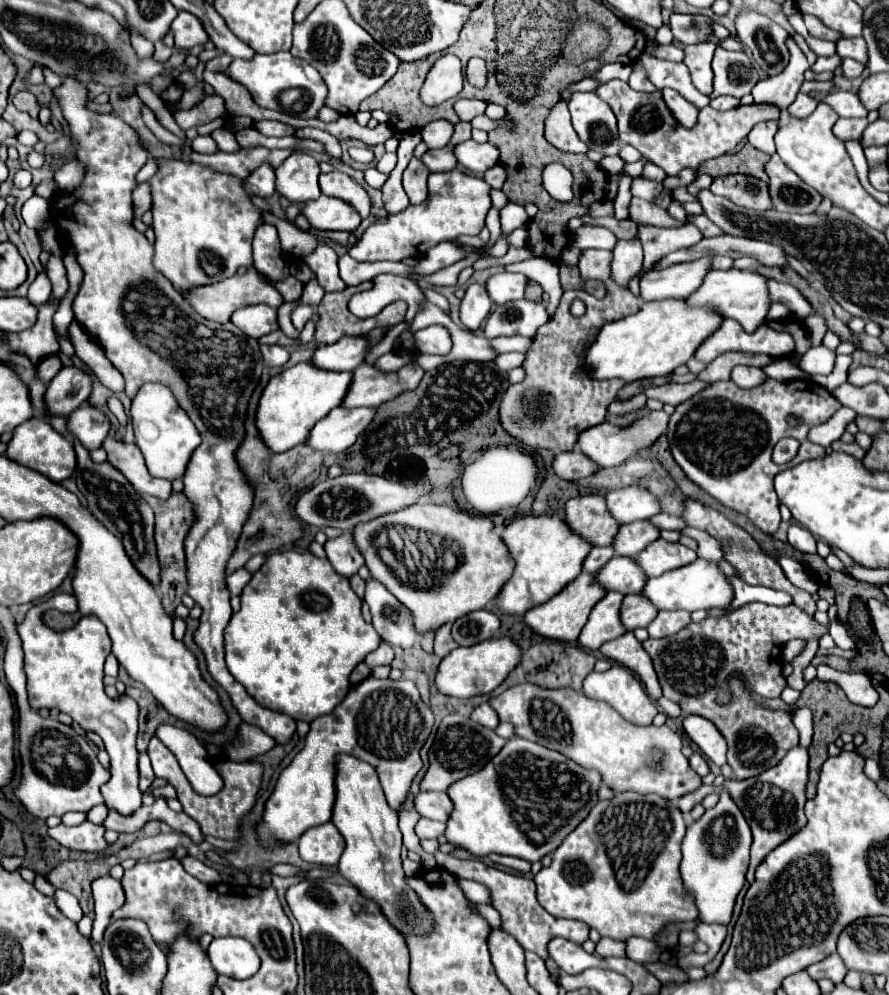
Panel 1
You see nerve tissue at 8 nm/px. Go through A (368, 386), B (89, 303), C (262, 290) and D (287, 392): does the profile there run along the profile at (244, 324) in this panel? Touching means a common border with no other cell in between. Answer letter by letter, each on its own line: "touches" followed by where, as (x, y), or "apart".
A: apart
B: touches (242, 331)
C: touches (253, 304)
D: apart

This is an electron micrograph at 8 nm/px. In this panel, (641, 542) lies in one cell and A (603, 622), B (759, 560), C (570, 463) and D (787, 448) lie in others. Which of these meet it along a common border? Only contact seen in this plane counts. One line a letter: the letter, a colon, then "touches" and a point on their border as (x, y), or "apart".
A: apart
B: apart
C: apart
D: apart

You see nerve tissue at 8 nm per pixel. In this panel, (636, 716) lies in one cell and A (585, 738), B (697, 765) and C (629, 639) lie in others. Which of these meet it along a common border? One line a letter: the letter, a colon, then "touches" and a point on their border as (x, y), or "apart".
A: touches (614, 709)
B: apart
C: touches (638, 678)

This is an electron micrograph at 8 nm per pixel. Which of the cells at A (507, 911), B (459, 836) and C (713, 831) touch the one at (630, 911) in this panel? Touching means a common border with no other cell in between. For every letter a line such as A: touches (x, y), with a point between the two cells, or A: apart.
A: touches (551, 913)
B: touches (575, 828)
C: touches (681, 874)

